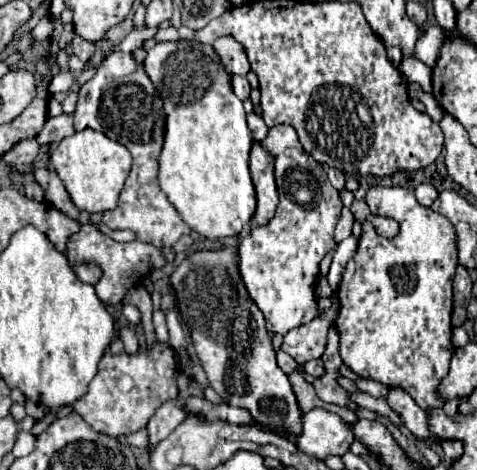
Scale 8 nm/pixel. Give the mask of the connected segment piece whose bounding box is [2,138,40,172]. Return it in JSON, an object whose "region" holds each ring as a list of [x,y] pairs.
{"region":[[[32,138],[32,140],[22,140],[22,142],[18,142],[10,152],[6,152],[2,158],[12,166],[12,168],[16,168],[16,170],[20,170],[20,172],[28,172],[30,170],[30,166],[32,166],[32,162],[34,162],[34,158],[38,156],[38,150],[40,150],[40,144]]]}

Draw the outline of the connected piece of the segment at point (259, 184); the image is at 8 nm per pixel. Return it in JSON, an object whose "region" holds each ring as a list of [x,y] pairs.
{"region":[[[254,142],[250,152],[250,174],[256,188],[256,198],[258,198],[258,208],[252,218],[252,224],[262,226],[274,216],[274,210],[278,206],[278,190],[274,180],[272,154],[268,154],[260,142]]]}

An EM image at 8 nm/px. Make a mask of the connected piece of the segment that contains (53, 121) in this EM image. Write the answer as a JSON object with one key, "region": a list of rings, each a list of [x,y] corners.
{"region":[[[60,114],[56,118],[48,118],[44,130],[36,136],[36,140],[40,144],[54,144],[64,140],[66,136],[72,136],[74,128],[72,128],[72,116],[68,114]]]}

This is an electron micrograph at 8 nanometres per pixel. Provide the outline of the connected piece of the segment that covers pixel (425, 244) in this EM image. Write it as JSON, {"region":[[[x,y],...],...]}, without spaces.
{"region":[[[374,186],[366,194],[366,204],[372,214],[394,218],[400,224],[396,238],[388,240],[374,232],[372,222],[362,222],[358,250],[346,264],[338,286],[338,318],[336,330],[340,332],[340,356],[344,364],[360,378],[382,382],[388,388],[402,388],[420,408],[442,408],[446,400],[440,396],[440,380],[448,374],[448,364],[454,352],[452,344],[452,278],[458,266],[456,232],[452,222],[436,214],[432,208],[422,206],[414,192],[402,186]]]}

